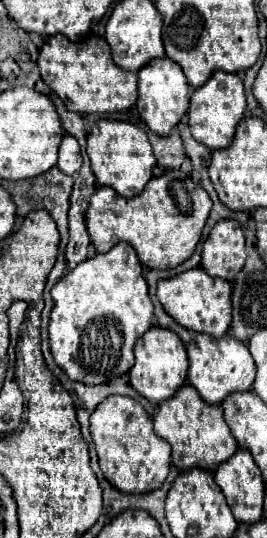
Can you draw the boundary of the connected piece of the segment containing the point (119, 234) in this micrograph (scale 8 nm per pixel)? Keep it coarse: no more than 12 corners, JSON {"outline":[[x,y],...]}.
{"outline":[[180,170],[134,198],[98,186],[96,252],[128,242],[146,268],[192,256],[212,200]]}

